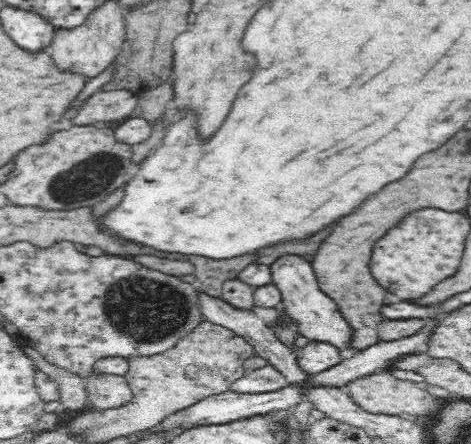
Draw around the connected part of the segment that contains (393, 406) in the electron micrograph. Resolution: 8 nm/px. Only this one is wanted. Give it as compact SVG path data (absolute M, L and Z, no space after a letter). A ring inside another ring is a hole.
M390 371L372 374L360 379L350 381L347 394L368 413L381 413L388 415L401 415L403 417L415 418L419 414L424 415L430 409L443 409L442 401L431 398L425 389L420 389L417 383L396 378ZM438 401L438 405L434 405Z

